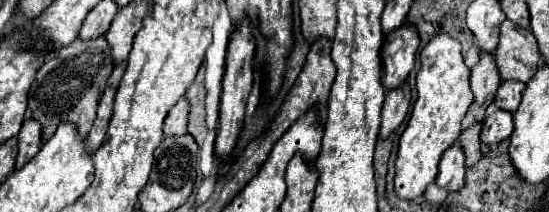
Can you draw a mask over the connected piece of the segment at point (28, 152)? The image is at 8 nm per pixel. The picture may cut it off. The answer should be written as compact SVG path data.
M34 119L26 121L18 135L16 167L22 167L24 163L28 163L40 151L40 145L42 145L42 127Z

